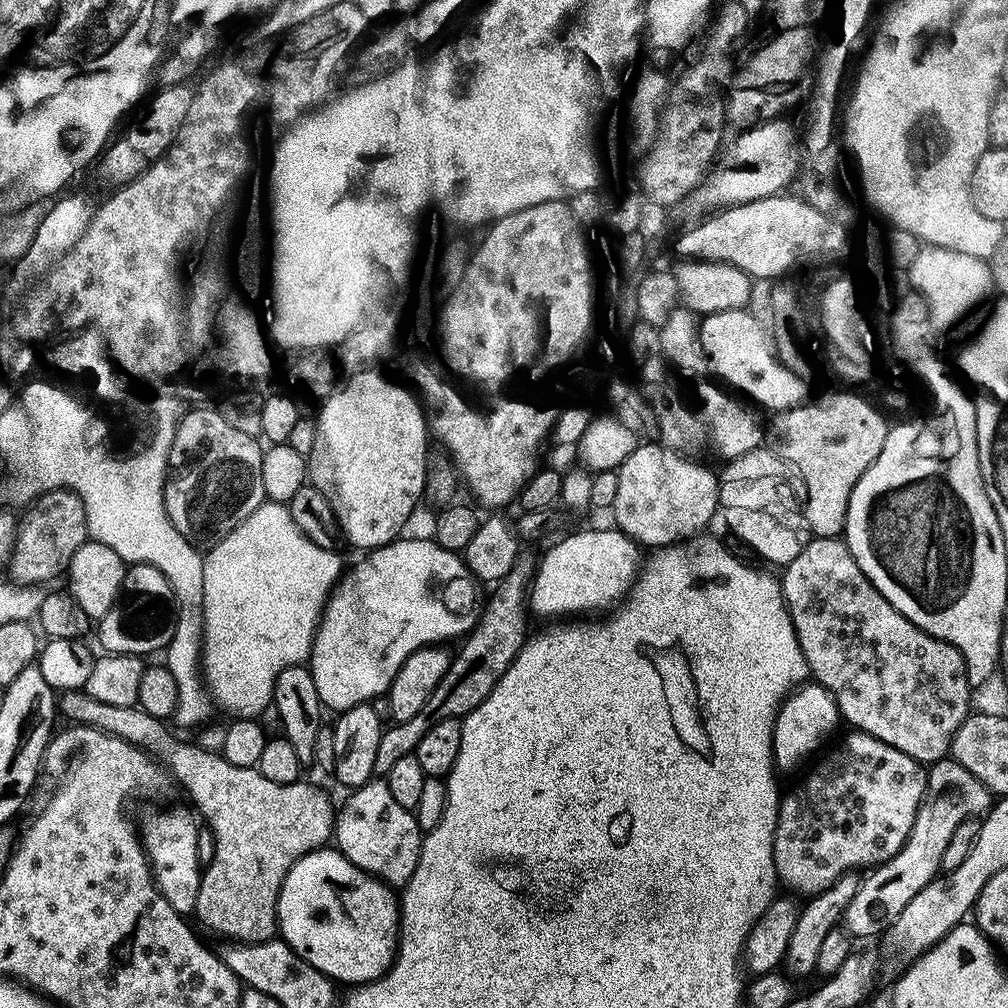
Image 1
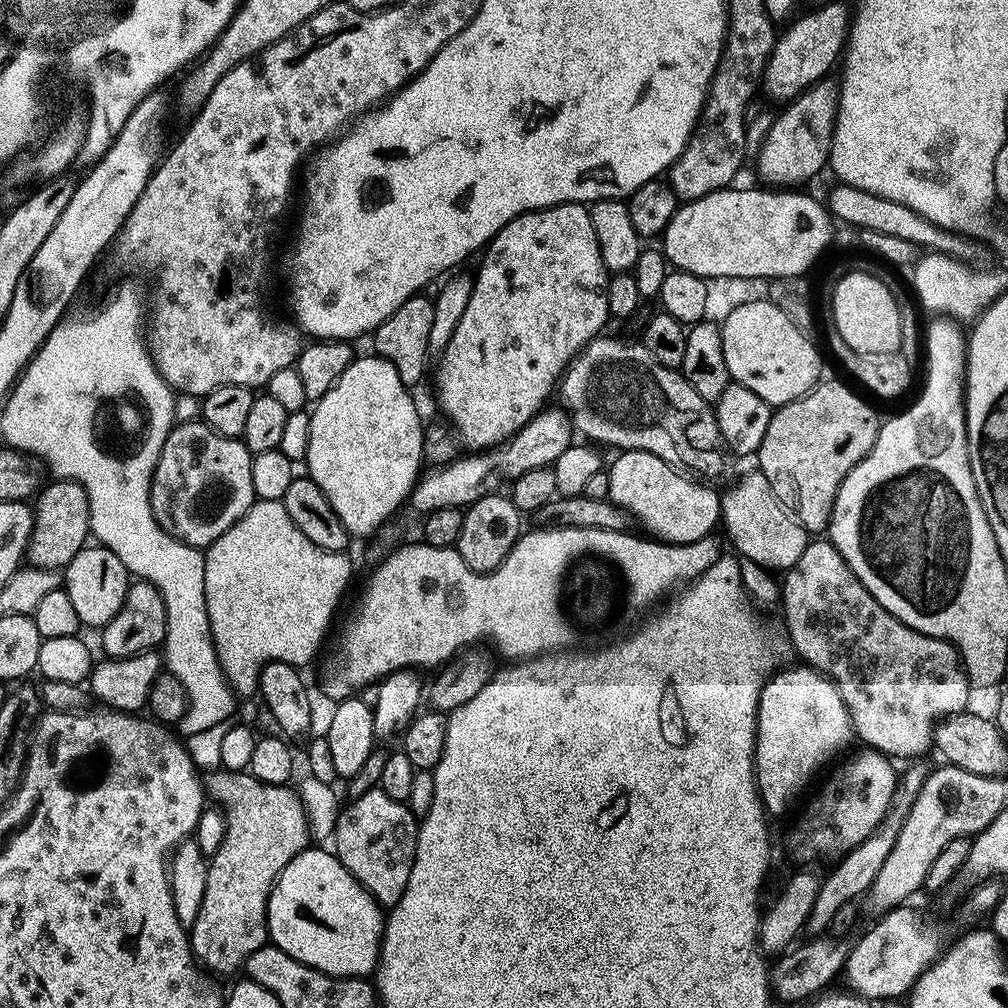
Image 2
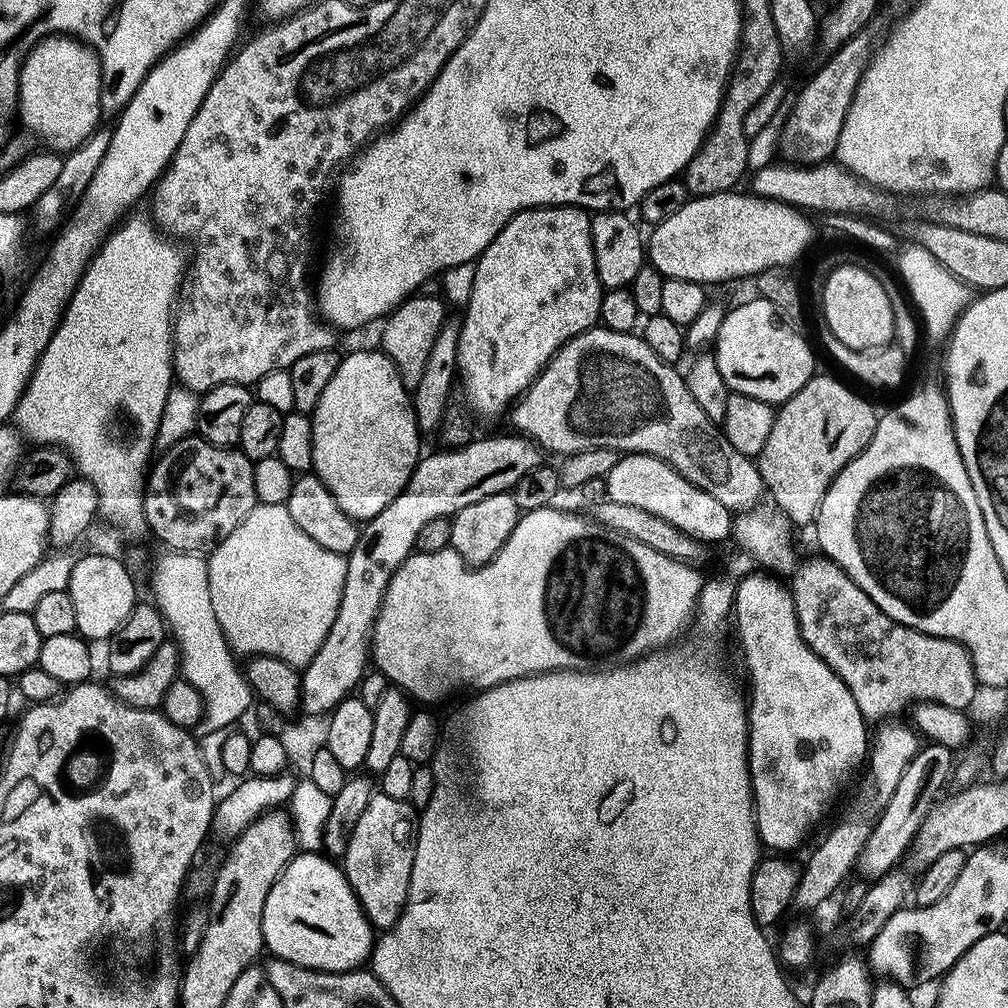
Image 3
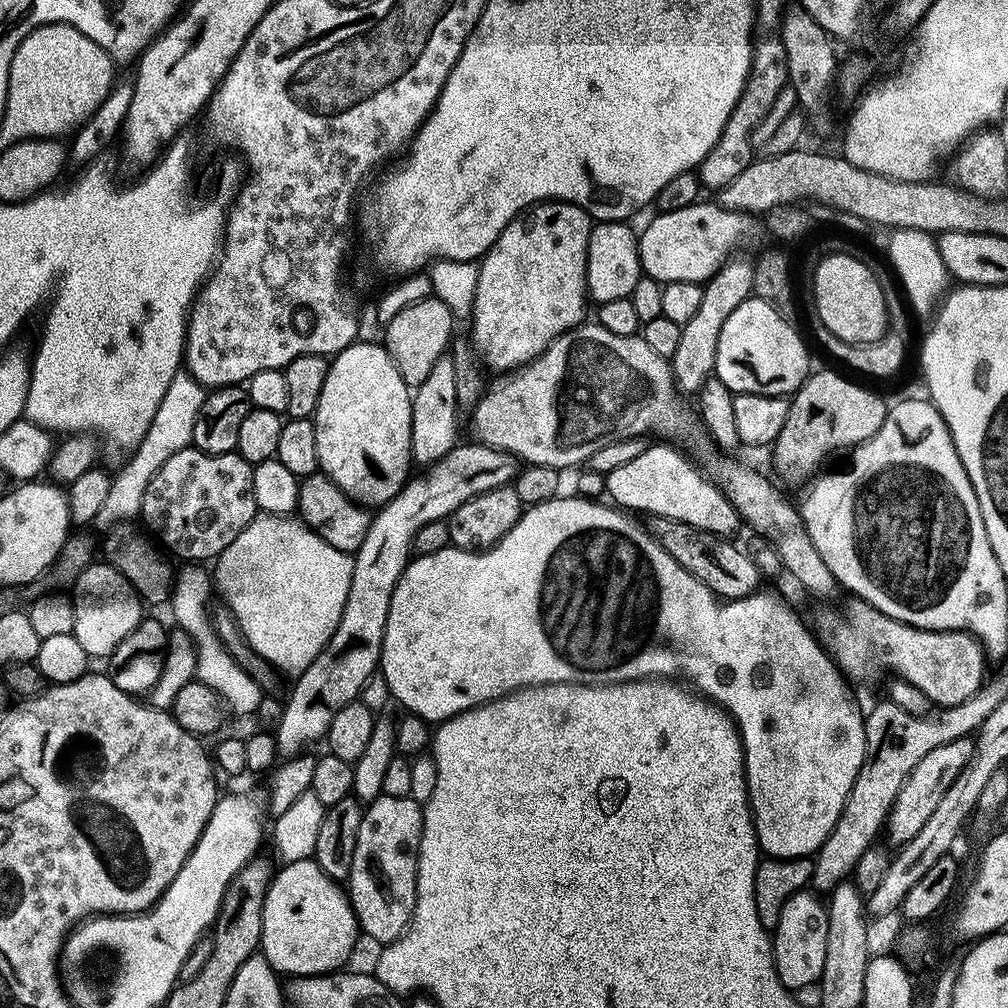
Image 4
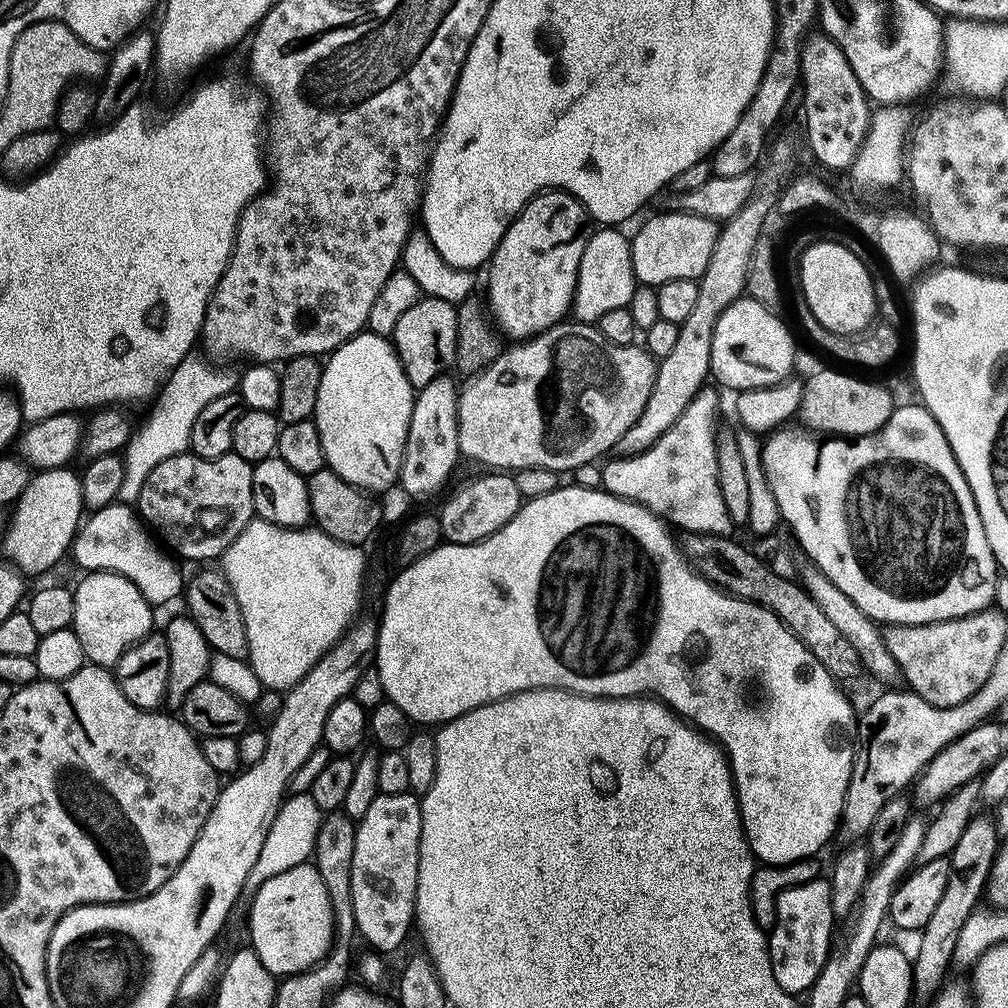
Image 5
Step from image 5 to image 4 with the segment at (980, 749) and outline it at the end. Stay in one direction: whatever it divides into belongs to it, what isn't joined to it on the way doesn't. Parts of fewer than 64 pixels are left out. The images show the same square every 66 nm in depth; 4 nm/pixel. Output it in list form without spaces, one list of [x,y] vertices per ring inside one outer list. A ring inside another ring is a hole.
[[[963,736],[954,742],[934,746],[934,750],[930,750],[930,754],[926,754],[926,758],[922,758],[922,762],[918,762],[918,766],[914,766],[914,770],[910,770],[910,774],[894,802],[892,813],[888,816],[886,837],[888,836],[889,842],[887,841],[887,843],[889,845],[906,844],[922,830],[922,826],[926,825],[930,814],[933,814],[937,809],[938,802],[941,801],[946,790],[950,789],[950,784],[970,762],[973,741],[972,736]]]

